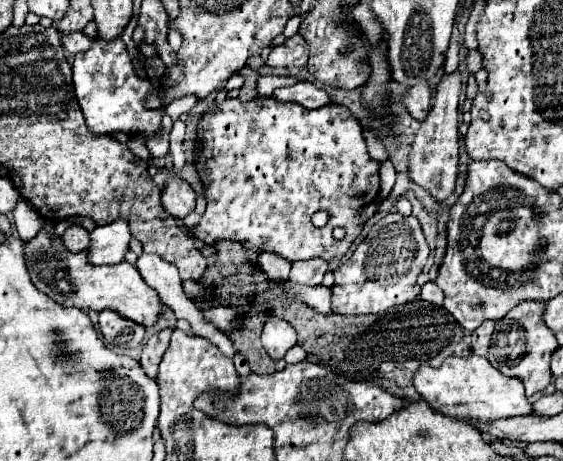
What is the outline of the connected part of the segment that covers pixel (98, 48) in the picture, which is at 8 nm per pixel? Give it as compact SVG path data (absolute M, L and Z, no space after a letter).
M94 39L88 51L82 51L74 57L74 91L84 113L86 125L92 133L126 133L130 137L140 137L144 141L160 137L162 127L162 109L148 109L146 101L156 91L148 77L140 77L132 65L126 45L122 39L104 41Z

